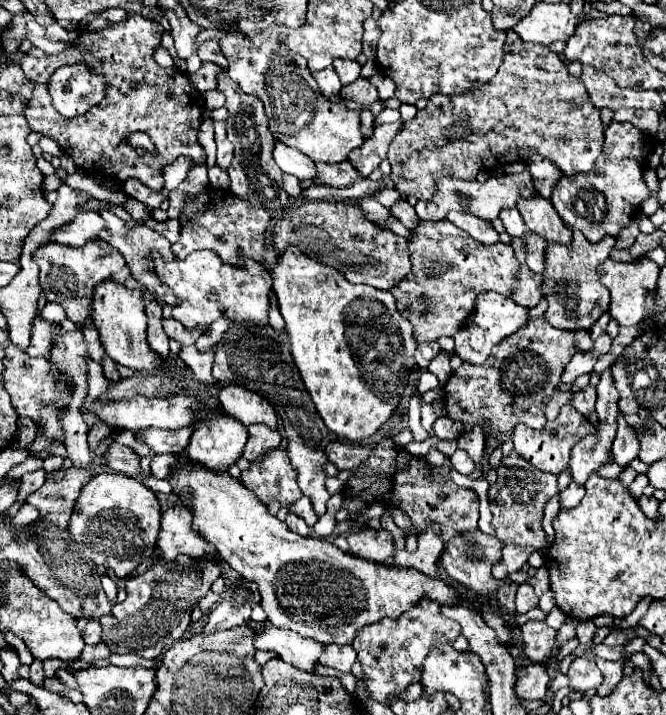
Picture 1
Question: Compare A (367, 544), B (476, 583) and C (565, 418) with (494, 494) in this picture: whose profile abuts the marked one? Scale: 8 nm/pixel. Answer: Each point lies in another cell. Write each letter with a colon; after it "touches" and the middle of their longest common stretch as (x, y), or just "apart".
A: apart
B: touches (499, 562)
C: touches (533, 464)

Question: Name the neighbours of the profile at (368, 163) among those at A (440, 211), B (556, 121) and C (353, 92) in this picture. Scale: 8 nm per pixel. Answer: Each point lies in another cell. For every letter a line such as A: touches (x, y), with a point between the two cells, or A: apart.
A: apart
B: touches (392, 139)
C: apart

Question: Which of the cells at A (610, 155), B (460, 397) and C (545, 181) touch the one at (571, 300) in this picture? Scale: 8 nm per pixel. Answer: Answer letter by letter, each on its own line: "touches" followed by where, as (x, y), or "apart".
A: touches (589, 239)
B: touches (562, 328)
C: apart

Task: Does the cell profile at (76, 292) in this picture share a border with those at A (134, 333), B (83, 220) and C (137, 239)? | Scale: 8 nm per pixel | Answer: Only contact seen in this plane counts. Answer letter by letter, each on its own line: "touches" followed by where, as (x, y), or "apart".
A: touches (92, 293)
B: touches (73, 245)
C: touches (114, 248)

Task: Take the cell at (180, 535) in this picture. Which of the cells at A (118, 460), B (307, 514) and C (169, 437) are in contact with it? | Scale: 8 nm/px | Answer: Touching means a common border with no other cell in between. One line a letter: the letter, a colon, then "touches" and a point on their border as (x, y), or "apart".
A: apart
B: apart
C: apart

